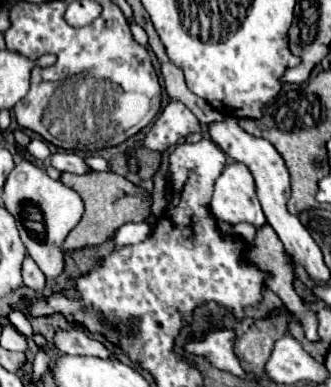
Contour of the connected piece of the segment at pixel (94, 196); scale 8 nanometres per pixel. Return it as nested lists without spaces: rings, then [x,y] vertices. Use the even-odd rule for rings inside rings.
[[[91,170],[91,172],[81,174],[81,176],[63,172],[61,182],[65,186],[73,188],[85,204],[85,212],[83,212],[81,222],[69,232],[69,236],[65,238],[65,242],[61,246],[63,252],[81,250],[85,246],[99,246],[109,236],[113,236],[119,226],[123,226],[127,222],[143,222],[149,216],[151,196],[115,172],[93,172]],[[143,194],[145,194],[145,202],[143,202]]]

